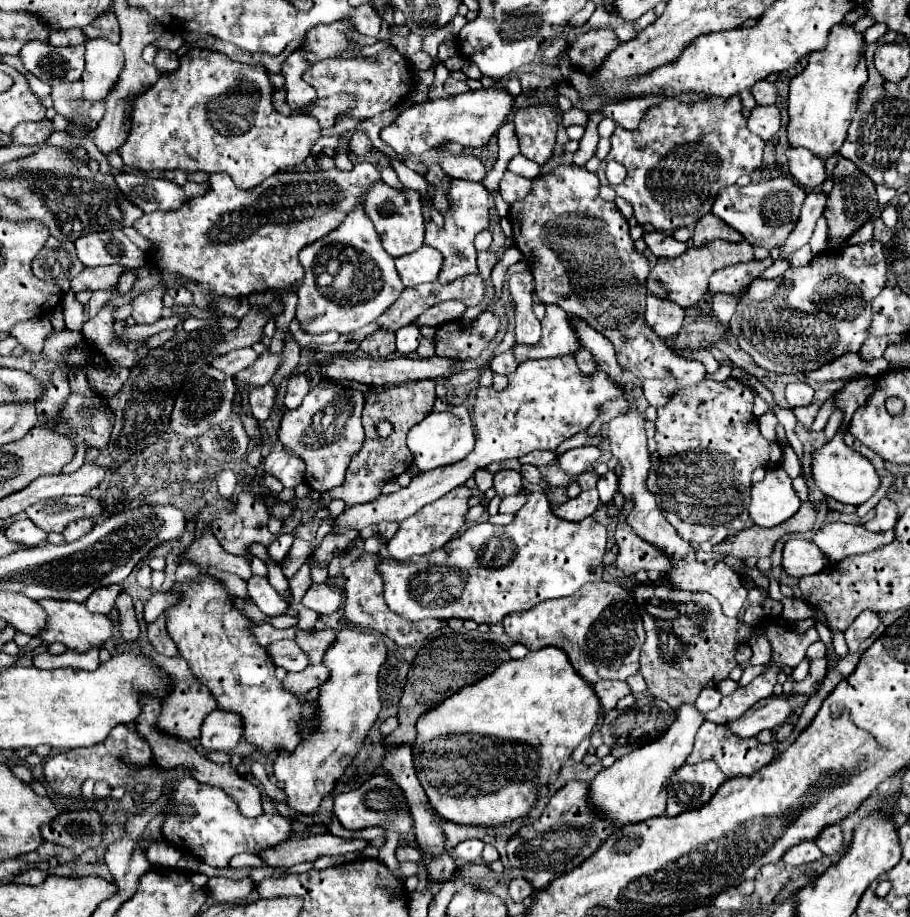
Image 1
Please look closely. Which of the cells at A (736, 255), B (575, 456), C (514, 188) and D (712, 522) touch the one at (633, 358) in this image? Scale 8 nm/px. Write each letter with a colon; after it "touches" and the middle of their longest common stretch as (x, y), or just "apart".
A: touches (646, 280)
B: apart
C: touches (525, 196)
D: touches (679, 389)

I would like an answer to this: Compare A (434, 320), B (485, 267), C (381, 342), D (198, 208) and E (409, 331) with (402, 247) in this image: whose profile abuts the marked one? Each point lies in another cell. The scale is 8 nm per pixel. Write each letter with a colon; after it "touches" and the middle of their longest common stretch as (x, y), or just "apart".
A: apart
B: apart
C: apart
D: touches (368, 189)
E: apart

